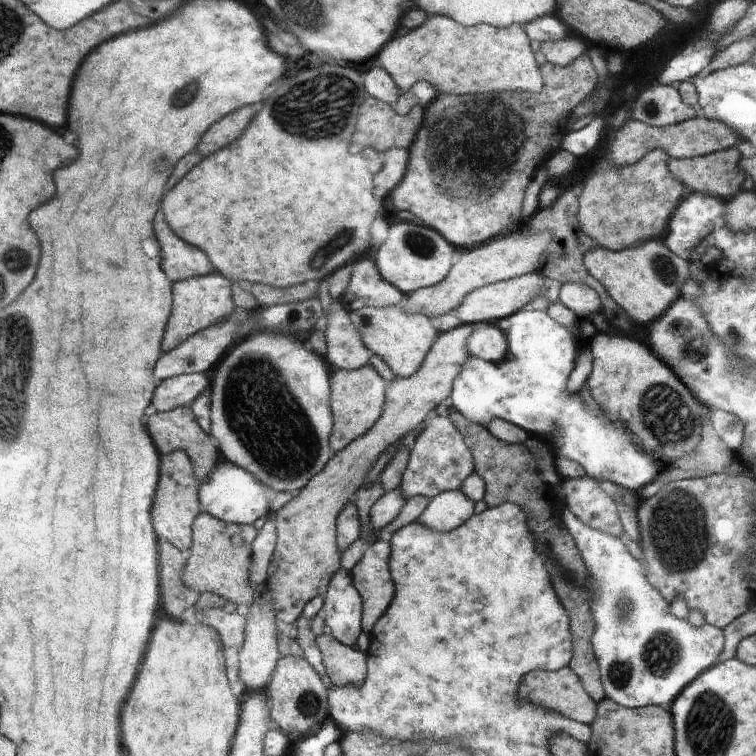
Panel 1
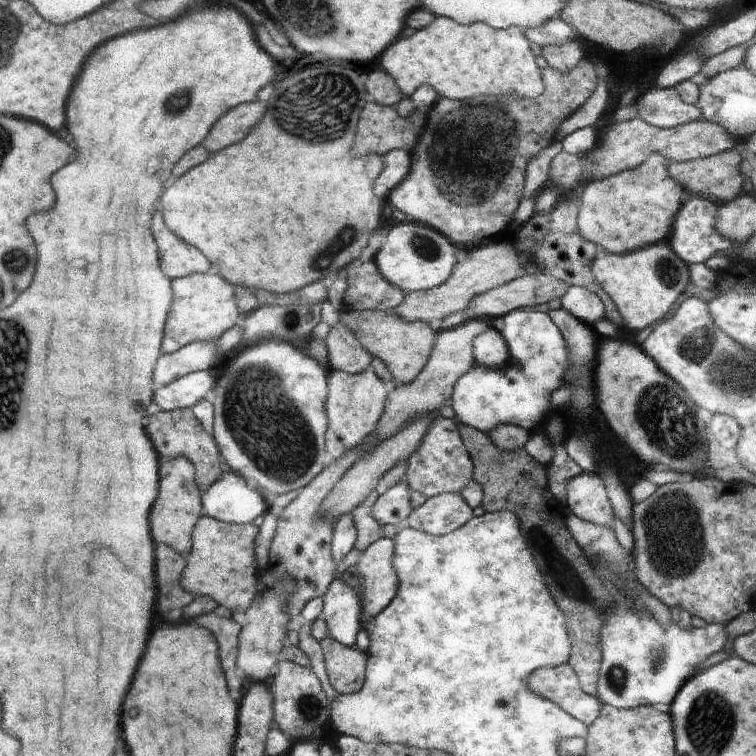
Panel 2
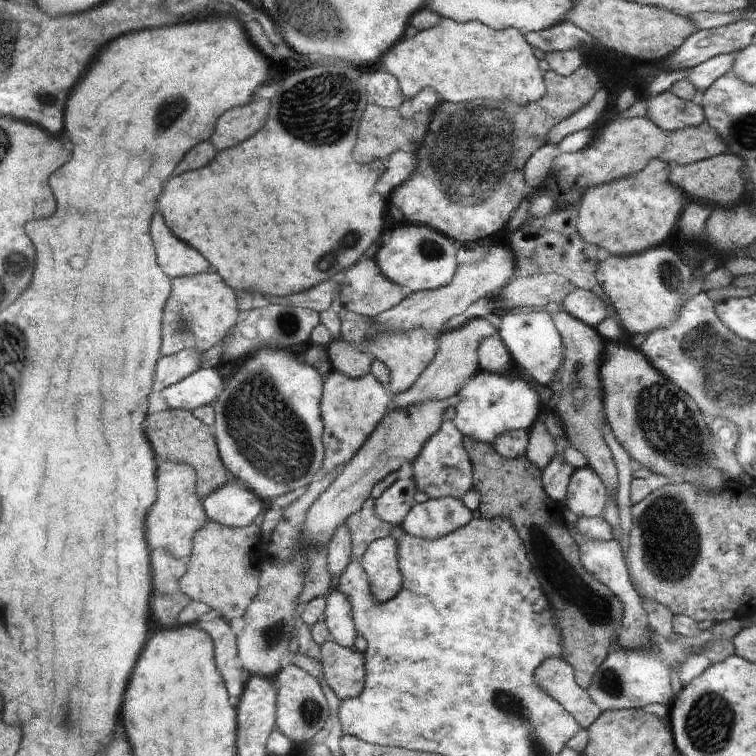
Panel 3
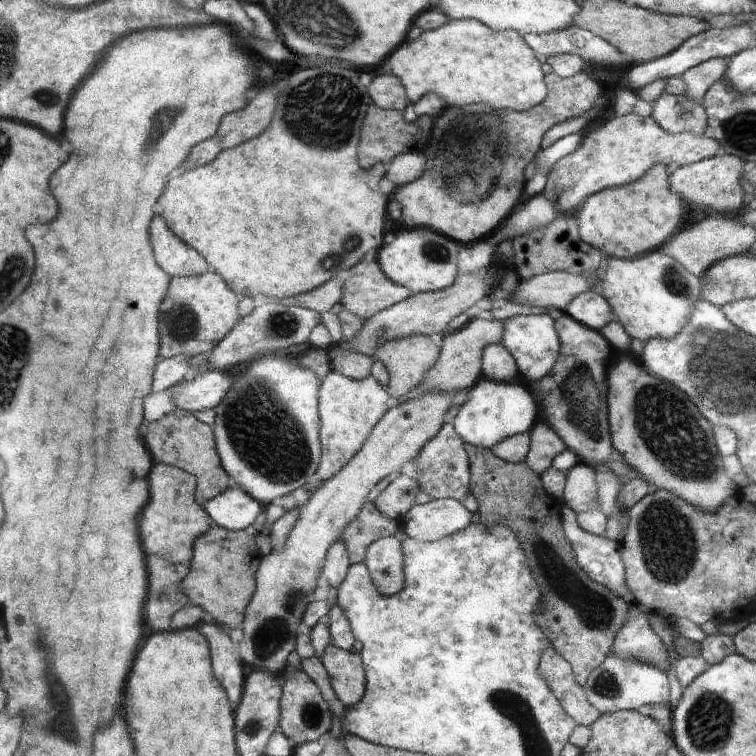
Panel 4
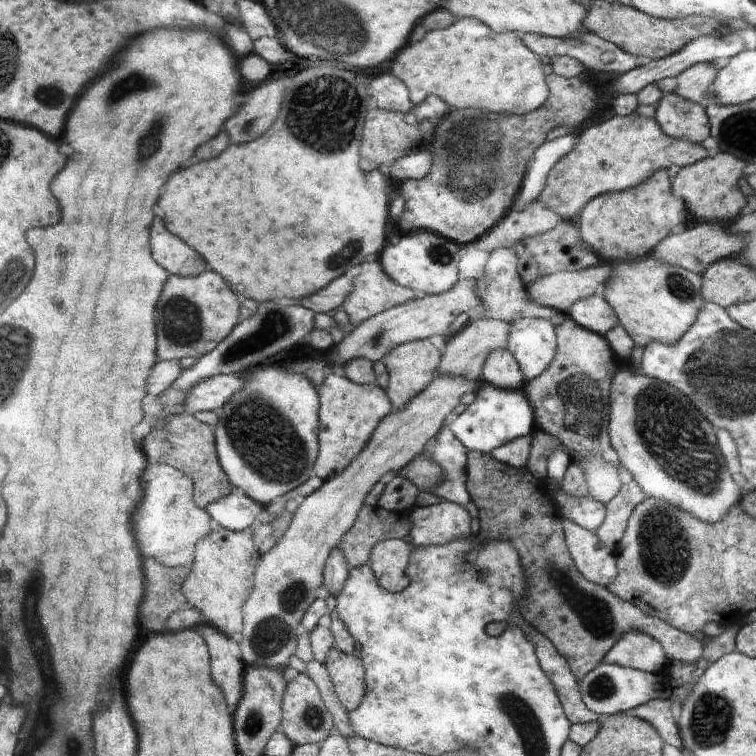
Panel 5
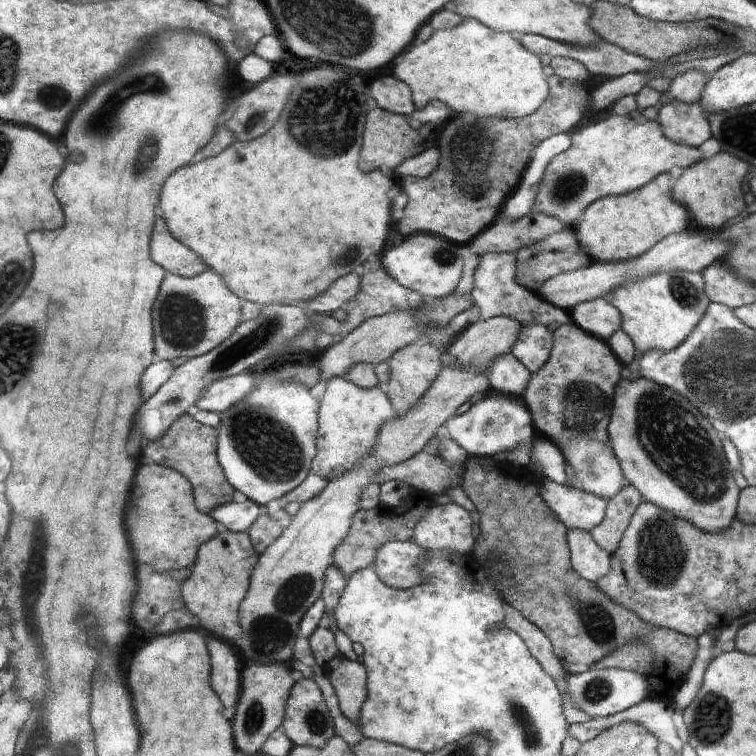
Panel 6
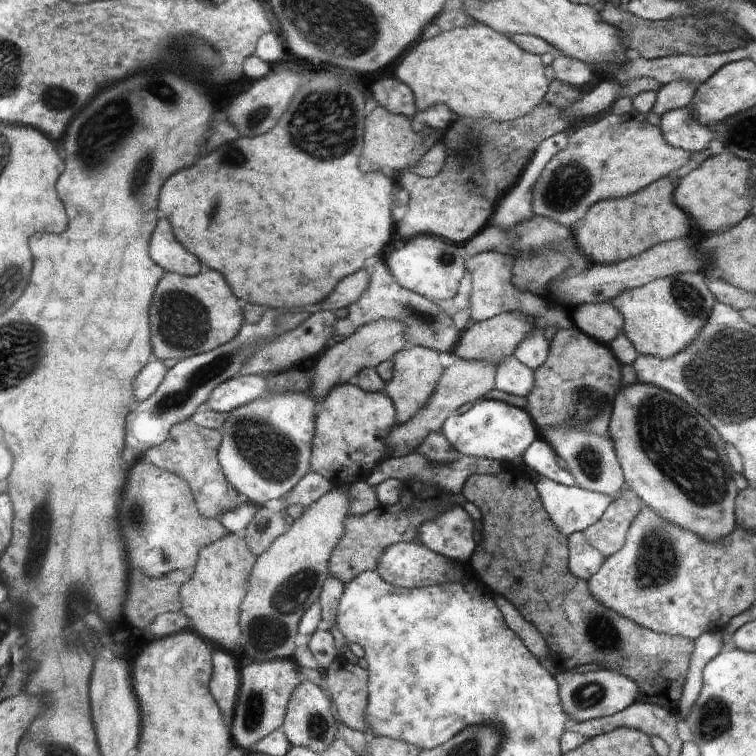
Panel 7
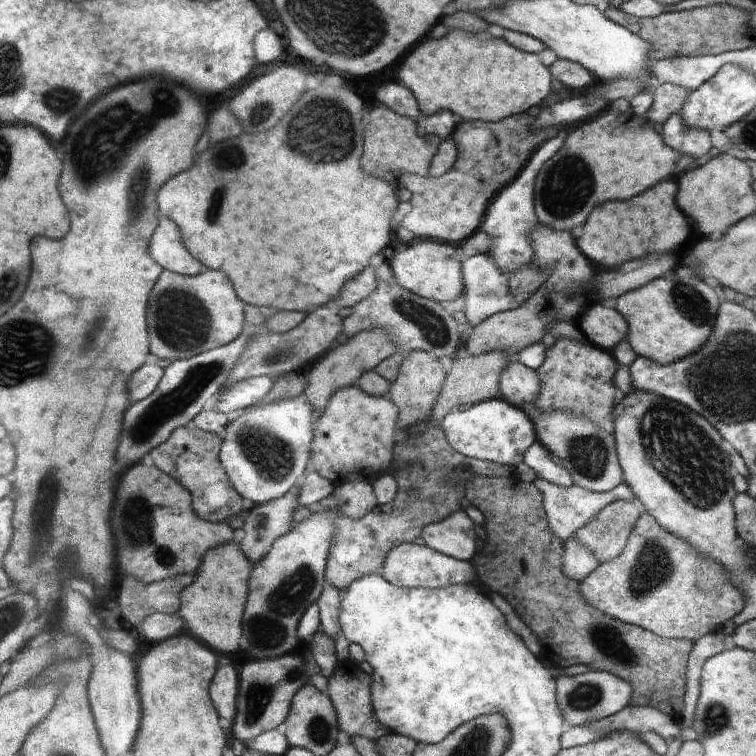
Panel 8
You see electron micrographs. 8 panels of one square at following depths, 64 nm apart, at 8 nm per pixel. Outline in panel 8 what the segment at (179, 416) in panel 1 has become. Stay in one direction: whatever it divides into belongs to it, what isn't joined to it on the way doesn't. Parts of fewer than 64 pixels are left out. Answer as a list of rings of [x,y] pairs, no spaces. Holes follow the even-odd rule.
[[[180,426],[168,442],[158,446],[149,455],[149,461],[161,470],[180,480],[191,492],[192,506],[204,521],[228,523],[230,518],[244,513],[239,491],[232,486],[227,470],[219,461],[223,448],[223,439],[217,434],[210,434],[198,428]]]

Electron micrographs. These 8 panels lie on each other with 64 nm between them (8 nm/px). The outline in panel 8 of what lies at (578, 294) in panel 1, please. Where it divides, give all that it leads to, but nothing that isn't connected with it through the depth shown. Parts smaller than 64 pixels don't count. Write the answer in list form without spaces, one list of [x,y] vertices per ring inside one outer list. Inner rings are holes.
[[[613,305],[590,306],[577,325],[592,345],[610,352],[628,335],[627,320]]]

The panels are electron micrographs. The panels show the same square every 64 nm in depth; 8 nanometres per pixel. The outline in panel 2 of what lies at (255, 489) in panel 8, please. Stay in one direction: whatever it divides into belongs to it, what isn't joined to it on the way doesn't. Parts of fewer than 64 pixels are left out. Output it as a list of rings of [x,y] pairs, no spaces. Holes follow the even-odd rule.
[[[260,340],[256,344],[246,345],[244,350],[238,351],[234,358],[231,359],[222,375],[216,379],[212,397],[215,407],[215,426],[212,434],[218,442],[220,454],[223,460],[229,466],[229,470],[240,474],[242,478],[255,487],[256,490],[268,492],[270,497],[279,494],[286,494],[291,490],[298,490],[304,486],[310,485],[316,474],[322,473],[324,466],[333,462],[333,458],[327,452],[327,430],[330,428],[330,419],[328,418],[326,404],[326,372],[324,366],[320,366],[316,359],[304,356],[300,350],[296,350],[290,342],[280,342],[280,340]]]

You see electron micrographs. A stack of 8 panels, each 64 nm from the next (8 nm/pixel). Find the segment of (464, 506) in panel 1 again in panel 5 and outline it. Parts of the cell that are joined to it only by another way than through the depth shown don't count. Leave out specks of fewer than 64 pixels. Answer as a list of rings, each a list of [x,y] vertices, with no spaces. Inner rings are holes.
[[[444,500],[426,507],[411,508],[412,529],[408,539],[416,546],[440,546],[454,540],[466,540],[472,535],[470,529],[471,516],[459,503]]]

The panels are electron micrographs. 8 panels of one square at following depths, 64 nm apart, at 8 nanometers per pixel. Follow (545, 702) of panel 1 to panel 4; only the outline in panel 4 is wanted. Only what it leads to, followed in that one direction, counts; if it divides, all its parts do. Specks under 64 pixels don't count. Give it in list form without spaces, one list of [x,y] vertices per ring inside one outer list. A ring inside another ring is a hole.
[[[546,648],[539,662],[540,678],[548,683],[556,698],[572,713],[572,718],[580,722],[572,733],[572,744],[583,749],[592,738],[592,726],[603,716],[587,700],[587,692],[575,678],[571,663],[558,654],[555,648]]]

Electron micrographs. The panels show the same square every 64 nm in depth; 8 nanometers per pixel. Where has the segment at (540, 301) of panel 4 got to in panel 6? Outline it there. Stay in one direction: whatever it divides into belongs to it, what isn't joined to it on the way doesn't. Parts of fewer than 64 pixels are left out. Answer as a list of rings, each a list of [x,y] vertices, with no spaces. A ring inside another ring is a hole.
[[[714,230],[712,234],[710,232],[700,232],[700,234],[674,234],[672,238],[664,238],[664,242],[660,242],[660,246],[652,246],[652,250],[648,250],[648,254],[642,254],[640,258],[634,258],[634,260],[628,260],[628,262],[610,262],[610,264],[600,264],[600,262],[593,262],[586,268],[580,268],[575,271],[564,272],[548,278],[542,282],[542,286],[536,290],[536,294],[540,300],[549,302],[552,306],[560,308],[570,312],[579,305],[580,302],[586,302],[590,300],[596,300],[596,298],[607,297],[612,290],[616,290],[618,286],[624,286],[628,282],[638,282],[638,280],[644,280],[652,274],[660,274],[660,272],[670,272],[670,270],[686,270],[693,273],[701,273],[704,269],[708,269],[716,261],[723,261],[727,258],[728,254],[734,250],[732,242],[726,242],[726,240],[716,240],[714,236]]]

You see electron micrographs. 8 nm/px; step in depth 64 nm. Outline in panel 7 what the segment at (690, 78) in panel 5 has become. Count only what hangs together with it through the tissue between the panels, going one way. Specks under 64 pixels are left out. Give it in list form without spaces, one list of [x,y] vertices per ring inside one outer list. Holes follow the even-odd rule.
[[[675,81],[662,85],[656,92],[656,101],[653,107],[654,114],[662,117],[670,110],[690,106],[697,86],[689,81]]]

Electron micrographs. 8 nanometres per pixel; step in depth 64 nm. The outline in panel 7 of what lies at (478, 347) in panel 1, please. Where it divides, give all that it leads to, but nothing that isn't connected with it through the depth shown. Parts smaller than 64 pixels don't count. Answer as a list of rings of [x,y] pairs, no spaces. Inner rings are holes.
[[[514,356],[498,364],[495,388],[512,396],[528,397],[534,389],[533,370],[524,366]]]

